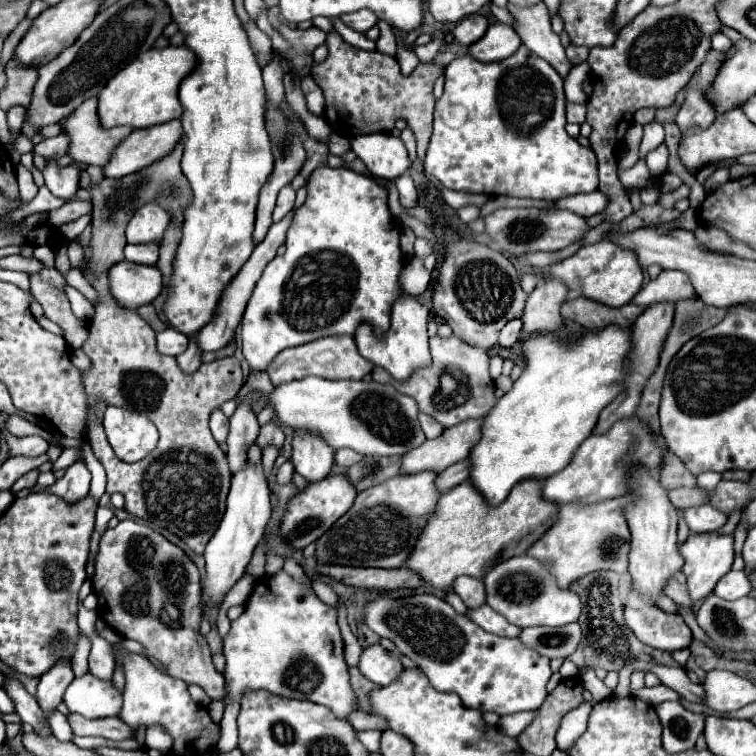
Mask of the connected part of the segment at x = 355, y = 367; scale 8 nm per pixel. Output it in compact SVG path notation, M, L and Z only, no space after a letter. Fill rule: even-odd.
M321 337L319 341L311 341L293 349L285 349L279 353L279 357L273 359L273 363L267 369L267 375L271 379L271 383L283 385L295 379L303 379L307 375L317 375L323 379L363 379L363 375L371 373L373 363L365 361L365 357L359 355L357 345L353 341L353 337Z

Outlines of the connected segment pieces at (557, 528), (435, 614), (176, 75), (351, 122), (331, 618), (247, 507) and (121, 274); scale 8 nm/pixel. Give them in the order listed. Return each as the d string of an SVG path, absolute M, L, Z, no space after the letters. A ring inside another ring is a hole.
M615 497L593 505L561 505L557 513L557 521L543 533L539 541L535 541L527 555L541 561L549 573L557 579L561 589L567 589L573 581L595 573L595 571L615 571L619 575L627 573L627 557L629 557L629 527L623 519L623 507L629 503L629 497Z
M419 593L397 599L381 597L369 603L365 613L365 623L379 637L391 639L403 655L411 657L437 691L457 693L465 707L473 707L479 711L493 711L497 715L509 715L517 711L535 711L545 701L547 695L545 685L551 677L549 657L543 657L535 649L529 649L521 639L505 639L495 633L487 633L485 629L475 625L469 617L455 613L455 609L447 601L431 593Z
M165 47L149 49L137 57L131 65L121 69L99 93L99 121L101 127L111 129L119 125L129 125L131 129L145 129L179 119L183 107L177 99L177 87L185 75L195 67L195 55L187 47Z
M337 31L327 33L325 41L329 55L323 63L313 65L311 75L325 95L325 119L331 129L351 139L367 133L385 133L393 129L395 119L405 119L416 139L416 151L419 159L423 159L431 129L433 129L433 83L443 71L437 63L419 63L413 75L403 77L399 73L399 65L393 57L383 55L379 51L363 51L341 39Z
M283 569L273 577L255 581L243 615L231 623L231 631L223 641L225 713L221 739L217 743L219 753L229 753L237 747L237 709L241 697L249 691L265 689L281 697L321 703L341 719L357 711L357 695L349 685L349 667L343 659L343 639L337 627L335 607L325 605L313 591L293 581Z
M247 461L245 469L241 469L241 473L235 473L231 479L231 491L227 497L225 515L221 519L219 529L205 547L205 563L207 563L207 579L203 585L205 599L213 597L215 601L223 601L225 593L243 577L269 517L271 517L271 499L269 499L267 479L263 473L263 463Z
M121 261L113 265L107 275L111 295L125 309L137 309L151 303L163 289L161 271L157 267Z

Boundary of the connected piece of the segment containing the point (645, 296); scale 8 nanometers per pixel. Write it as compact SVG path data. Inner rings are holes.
M665 269L663 273L659 273L657 279L651 279L647 287L643 287L631 303L637 305L653 305L653 303L661 303L661 301L683 301L695 297L695 289L689 285L689 277L685 277L685 273L681 271L669 271Z

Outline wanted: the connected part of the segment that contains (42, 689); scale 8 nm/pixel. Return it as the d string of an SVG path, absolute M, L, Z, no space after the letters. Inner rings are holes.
M61 659L57 661L47 673L43 673L39 677L39 685L37 685L37 697L39 697L39 705L47 717L47 713L51 709L57 709L57 705L61 703L61 697L67 689L67 685L73 681L73 669L71 663Z

